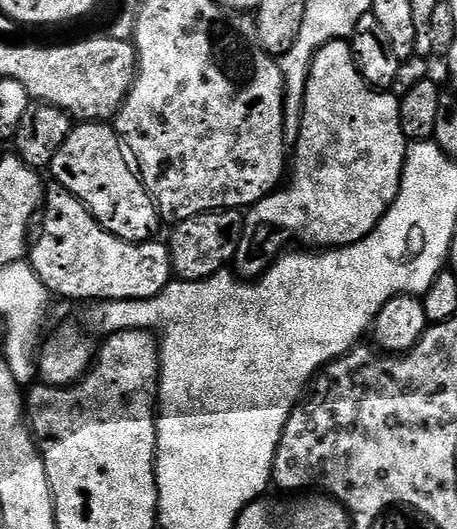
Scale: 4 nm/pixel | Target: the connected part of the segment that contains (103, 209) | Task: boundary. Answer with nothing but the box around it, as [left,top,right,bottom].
[50,122,162,242]

